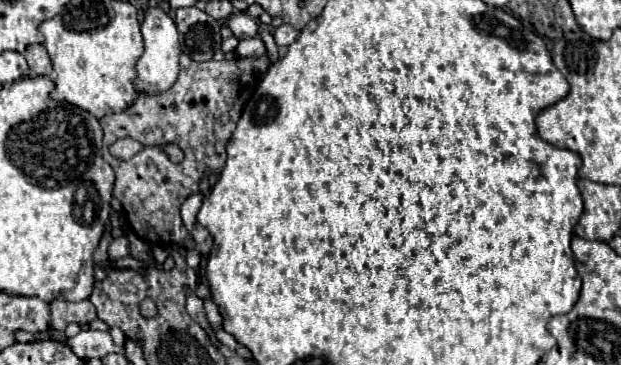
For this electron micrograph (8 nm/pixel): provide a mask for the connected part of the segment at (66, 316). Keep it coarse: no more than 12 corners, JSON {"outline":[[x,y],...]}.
{"outline":[[54,299],[52,327],[64,331],[68,323],[88,325],[96,319],[90,301]]}

